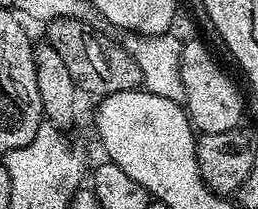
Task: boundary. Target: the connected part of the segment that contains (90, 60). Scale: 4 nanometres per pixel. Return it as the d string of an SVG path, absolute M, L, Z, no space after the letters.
M55 19L46 24L46 42L57 51L58 56L65 61L69 74L78 90L102 97L113 93L140 90L143 82L141 66L124 49L122 42L110 39L99 31L94 31L90 22L77 19Z

